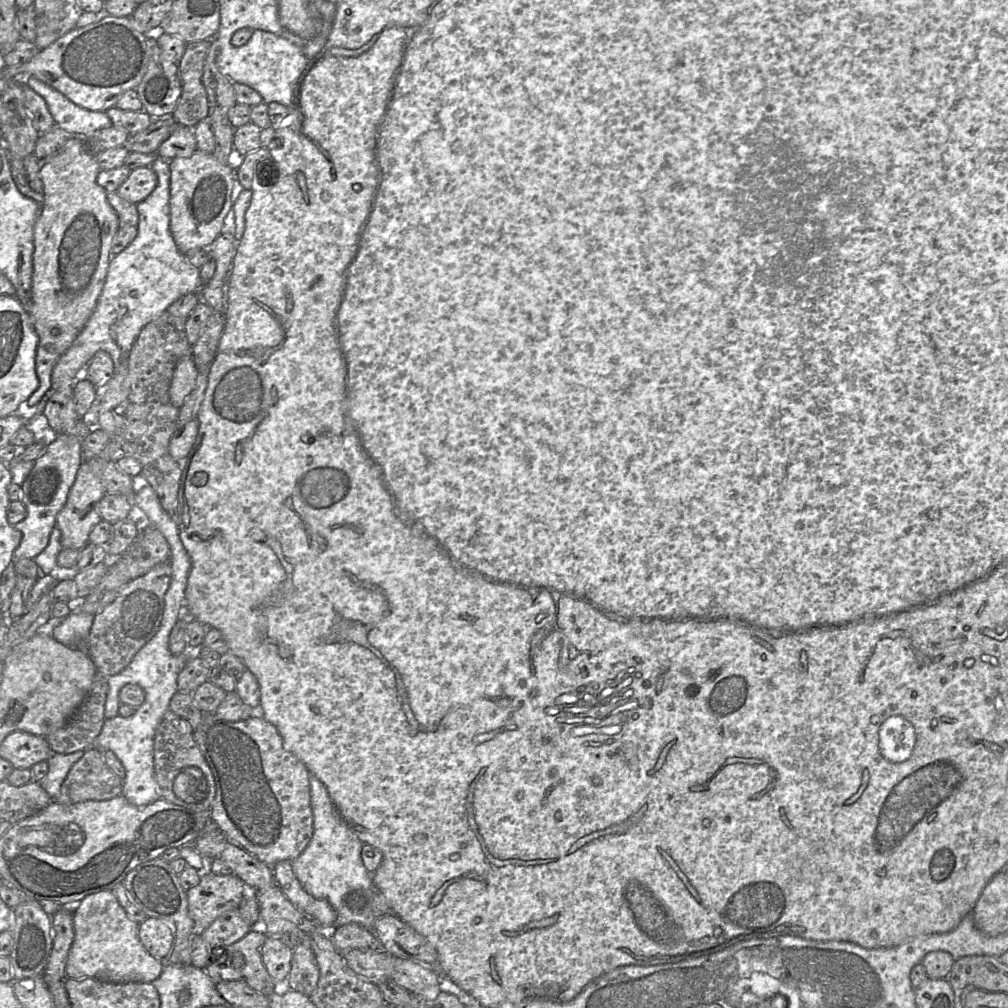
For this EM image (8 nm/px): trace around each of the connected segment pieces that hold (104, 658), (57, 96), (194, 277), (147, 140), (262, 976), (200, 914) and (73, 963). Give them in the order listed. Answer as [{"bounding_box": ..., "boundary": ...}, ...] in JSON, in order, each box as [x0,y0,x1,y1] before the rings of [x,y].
[{"bounding_box":[88,560,172,676],"boundary":[[[170,560],[159,563],[146,574],[125,584],[113,602],[94,615],[88,654],[104,676],[121,672],[135,654],[157,633],[165,606],[165,594],[172,578]]]},{"bounding_box":[24,77,113,137],"boundary":[[[26,77],[24,84],[43,97],[55,125],[66,132],[84,137],[96,130],[113,126],[106,112],[84,109],[35,77]]]},{"bounding_box":[32,157,205,413],"boundary":[[[157,157],[150,167],[157,175],[157,185],[146,199],[136,204],[139,215],[137,235],[122,252],[111,257],[97,305],[71,347],[54,366],[51,388],[41,401],[32,407],[36,408],[36,413],[44,411],[53,391],[60,389],[68,381],[76,381],[81,377],[98,351],[105,351],[111,356],[114,374],[122,365],[128,366],[129,353],[142,329],[180,297],[198,292],[205,286],[200,278],[200,269],[191,265],[178,250],[170,231],[169,163]]]},{"bounding_box":[124,115,180,154],"boundary":[[[171,115],[153,118],[148,128],[131,136],[124,144],[130,153],[156,154],[160,144],[180,126]]]},{"bounding_box":[206,927,283,996],"boundary":[[[259,927],[251,929],[244,937],[225,947],[224,956],[213,957],[211,953],[206,973],[215,983],[241,981],[266,996],[283,988],[271,978],[262,961],[266,937]]]},{"bounding_box":[186,874,245,935],"boundary":[[[201,874],[199,883],[186,891],[193,935],[205,929],[223,913],[238,909],[245,883],[236,875]]]},{"bounding_box":[66,890,165,983],"boundary":[[[112,890],[90,894],[74,911],[75,937],[66,963],[67,978],[95,978],[113,983],[153,982],[165,962],[153,957],[139,938],[139,924],[131,920]]]}]

